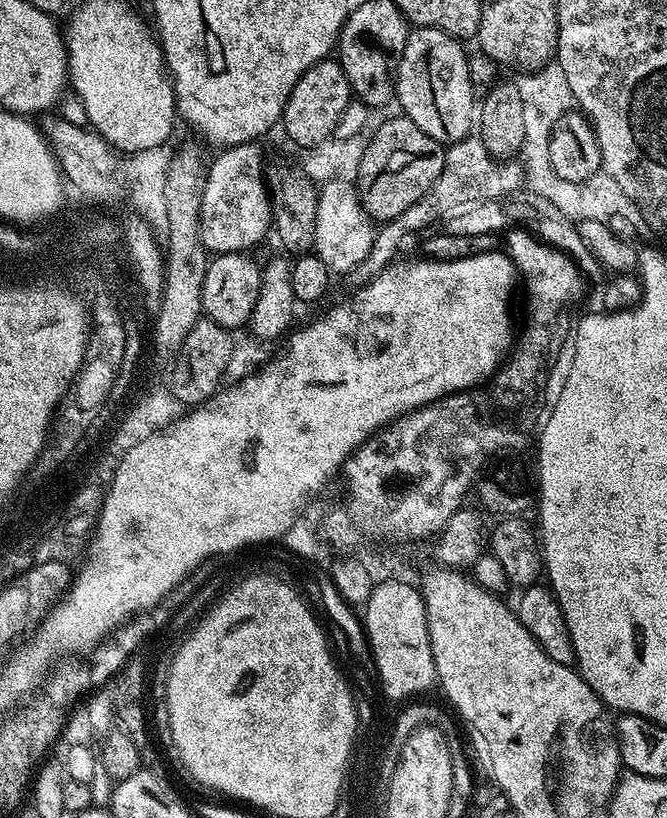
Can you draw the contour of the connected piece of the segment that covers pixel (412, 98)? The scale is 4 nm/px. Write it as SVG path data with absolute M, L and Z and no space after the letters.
M413 27L408 34L408 41L396 70L395 99L400 100L403 115L409 116L422 131L430 134L430 138L440 141L447 146L456 144L459 140L467 140L474 132L474 113L478 108L478 100L472 97L474 85L468 69L469 53L459 39L444 32L440 28Z

